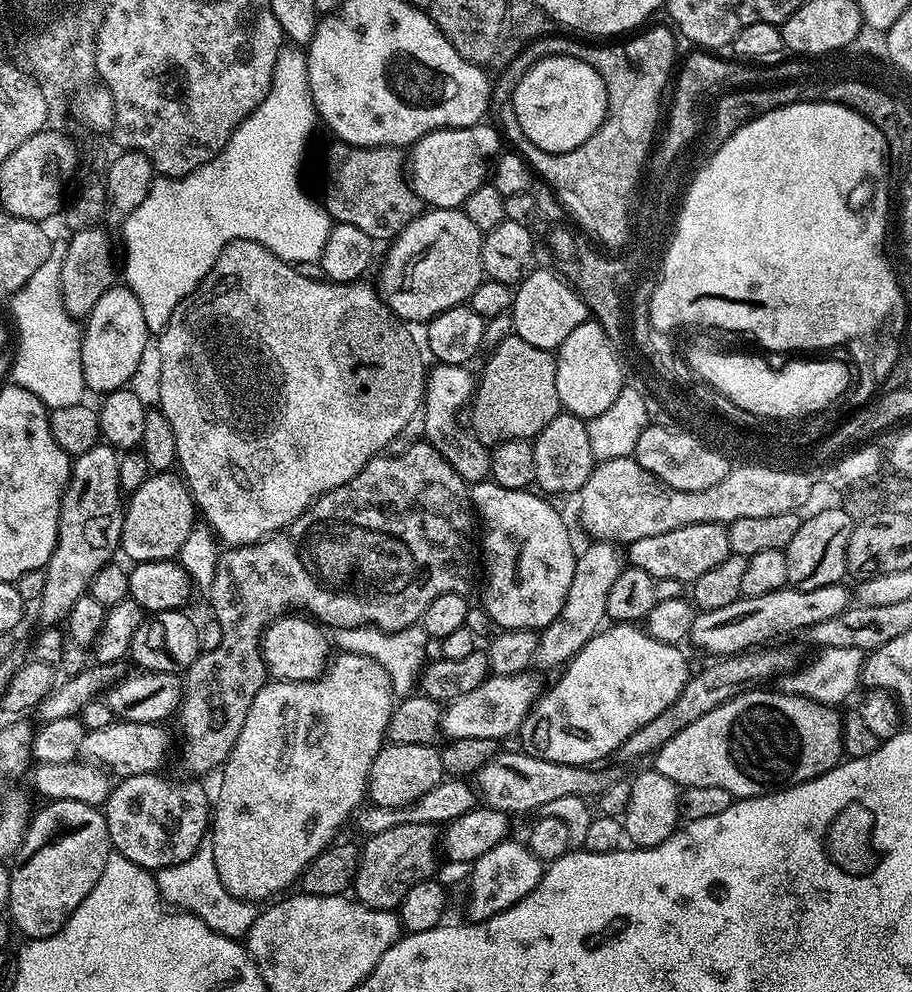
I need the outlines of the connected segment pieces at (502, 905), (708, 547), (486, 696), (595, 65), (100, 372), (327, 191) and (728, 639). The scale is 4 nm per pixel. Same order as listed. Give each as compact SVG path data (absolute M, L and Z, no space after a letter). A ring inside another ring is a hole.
M515 838L503 840L494 850L486 850L482 858L471 865L472 889L468 892L468 916L472 922L489 920L491 916L505 912L522 898L526 898L540 884L546 871L545 865L530 851L527 843L520 844Z
M698 522L682 526L678 530L666 530L666 534L654 534L650 538L638 538L631 541L626 550L626 560L633 568L641 568L649 574L662 578L674 578L691 582L702 578L706 570L718 566L732 552L728 530L725 525Z
M531 671L520 673L518 676L489 675L481 684L471 685L457 700L452 700L443 709L440 717L440 726L443 735L448 740L458 738L490 738L503 741L503 736L519 733L524 725L524 719L533 704L540 699L542 687L540 680L532 676Z
M645 27L643 31L636 34L641 34L641 36L633 35L628 38L633 38L633 40L628 40L625 44L608 42L605 43L608 44L605 48L595 48L592 44L579 44L578 41L571 40L571 38L576 39L571 35L568 35L568 37L553 34L544 37L542 40L533 40L532 43L523 45L519 49L518 59L510 61L504 68L502 80L507 85L506 87L512 88L523 78L526 70L530 70L545 56L549 54L553 56L573 56L576 60L584 60L591 68L598 70L598 74L606 86L608 112L605 114L600 128L594 130L594 134L590 134L590 138L586 138L586 142L582 142L582 146L578 146L569 152L544 152L538 146L534 146L534 142L530 142L530 138L526 138L526 134L522 134L522 126L518 126L518 118L514 114L511 99L504 98L504 101L500 104L500 124L498 123L498 128L503 139L507 143L509 140L512 143L509 145L527 160L533 173L539 179L541 176L542 179L540 180L551 189L555 199L561 205L566 203L566 190L576 194L576 202L586 200L584 196L590 196L590 202L598 202L598 190L622 190L622 194L626 194L626 192L629 192L628 188L632 188L632 176L636 176L636 168L640 168L640 156L644 156L644 148L648 148L648 136L652 136L652 124L659 124L662 120L660 99L664 96L664 87L667 84L669 87L670 77L673 75L672 63L676 60L676 40L678 41L677 33L671 27L668 27L669 29L647 28Z
M113 286L98 298L94 310L82 328L80 357L84 386L89 393L107 394L125 387L138 370L139 358L150 335L150 325L143 318L138 298L127 286Z
M332 142L324 156L324 176L324 211L337 224L358 226L358 230L374 242L395 240L398 233L420 217L422 205L406 175L405 153L399 148L359 148L353 144Z
M847 583L818 586L818 590L802 590L785 586L770 594L749 596L735 600L722 610L700 612L692 627L691 643L696 643L704 652L713 652L713 657L735 656L767 642L782 638L786 632L796 632L812 628L826 618L842 614L853 603L854 596Z

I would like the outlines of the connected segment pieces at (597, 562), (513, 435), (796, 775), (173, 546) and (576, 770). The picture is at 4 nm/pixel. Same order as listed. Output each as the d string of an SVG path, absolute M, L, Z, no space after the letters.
M592 542L589 545L585 552L581 551L577 555L574 578L570 582L570 590L566 594L562 610L539 633L540 642L535 663L537 669L559 669L567 665L573 656L577 656L602 631L608 620L606 600L610 598L610 586L614 586L614 578L618 578L620 573L622 552L612 542Z
M514 334L507 336L501 344L495 345L489 352L492 353L484 364L484 373L478 376L478 383L475 385L474 395L470 401L471 435L489 446L507 440L532 440L562 410L556 385L556 357L552 352L542 350L538 346L530 346L530 342L522 342L522 338Z
M745 690L730 702L710 710L710 714L702 714L702 718L698 718L698 722L690 722L690 726L686 726L686 730L678 730L678 734L674 734L674 738L670 738L670 742L666 742L666 746L662 746L654 754L654 761L656 760L656 764L654 764L655 771L666 774L668 778L684 788L722 786L722 790L726 790L734 798L747 798L749 796L766 796L769 795L770 790L791 788L793 784L805 784L808 780L826 774L831 768L841 763L844 756L844 743L842 742L844 725L841 713L836 713L839 711L835 707L819 704L816 700L811 700L805 696L794 696L790 692L781 692L779 690L773 690L773 692L760 691L764 690Z
M167 471L149 475L148 480L127 497L119 551L125 552L136 564L176 558L198 523L196 501L187 483L179 475L172 475L176 474Z
M524 750L519 751L497 751L496 755L475 773L474 784L478 789L479 799L487 807L509 814L532 812L535 808L544 808L555 800L566 799L567 796L595 797L610 783L610 776L604 772L595 772L595 767L559 764L543 760Z

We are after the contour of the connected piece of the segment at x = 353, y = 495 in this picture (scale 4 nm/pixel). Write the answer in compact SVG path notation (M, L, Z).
M431 443L412 444L405 450L404 456L388 456L389 454L377 455L363 470L350 482L338 486L333 492L326 492L322 496L315 497L308 509L296 520L290 521L280 531L264 537L256 544L242 544L232 546L219 557L213 584L206 592L206 596L212 599L212 612L220 623L220 641L216 648L201 651L200 656L186 670L182 683L184 686L184 698L180 701L178 721L180 720L180 768L181 773L192 778L204 778L211 768L219 769L232 752L232 747L238 742L238 734L242 730L242 722L246 722L246 714L258 694L269 679L268 670L264 666L264 653L262 651L262 637L264 629L274 620L280 619L289 610L304 610L309 608L311 615L321 625L329 629L345 630L347 628L361 628L364 625L375 626L383 632L396 632L412 624L423 621L424 611L442 594L458 592L467 593L468 587L476 580L476 556L478 560L478 520L474 515L470 486L450 466L450 462Z

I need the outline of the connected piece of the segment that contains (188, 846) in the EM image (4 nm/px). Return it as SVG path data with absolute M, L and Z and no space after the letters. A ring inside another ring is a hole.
M149 774L146 776L125 776L119 781L120 785L113 787L108 793L108 799L102 805L104 814L104 821L108 827L108 838L111 847L115 849L119 855L130 858L130 862L134 862L139 868L147 868L149 870L159 870L162 868L169 868L178 862L186 862L186 858L193 856L195 852L201 851L203 842L206 840L206 833L210 828L210 796L208 800L208 792L203 788L203 783L197 782L192 778L180 778L184 780L167 780L164 774Z

